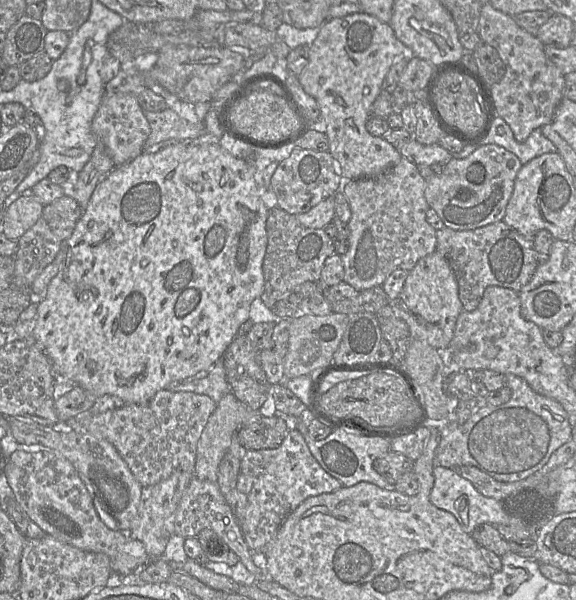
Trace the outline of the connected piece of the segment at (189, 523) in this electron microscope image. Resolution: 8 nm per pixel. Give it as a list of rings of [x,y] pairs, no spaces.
[[[193,476],[185,490],[174,522],[174,534],[187,537],[197,537],[203,529],[212,529],[239,557],[244,566],[255,576],[263,576],[263,571],[253,562],[252,550],[244,540],[240,527],[229,504],[222,495],[217,482],[200,480]]]

